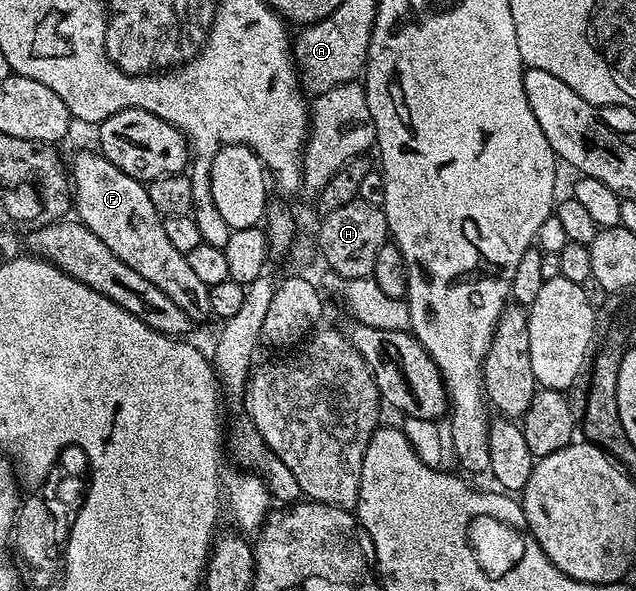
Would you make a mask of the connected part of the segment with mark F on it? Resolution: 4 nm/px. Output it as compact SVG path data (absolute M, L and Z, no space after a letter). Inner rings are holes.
M93 150L79 151L73 162L71 158L71 202L75 214L77 210L76 217L84 226L91 228L91 232L95 232L95 236L99 236L99 240L103 240L103 244L107 244L107 248L111 248L111 252L123 260L123 264L135 268L139 276L144 276L155 284L155 288L167 292L167 296L171 296L171 300L175 300L175 304L187 312L190 320L208 319L210 287L203 284L199 276L195 276L185 255L175 248L175 244L171 244L163 216L155 204L151 204L146 183L127 176L127 172L115 168L115 164L111 164L104 154Z

